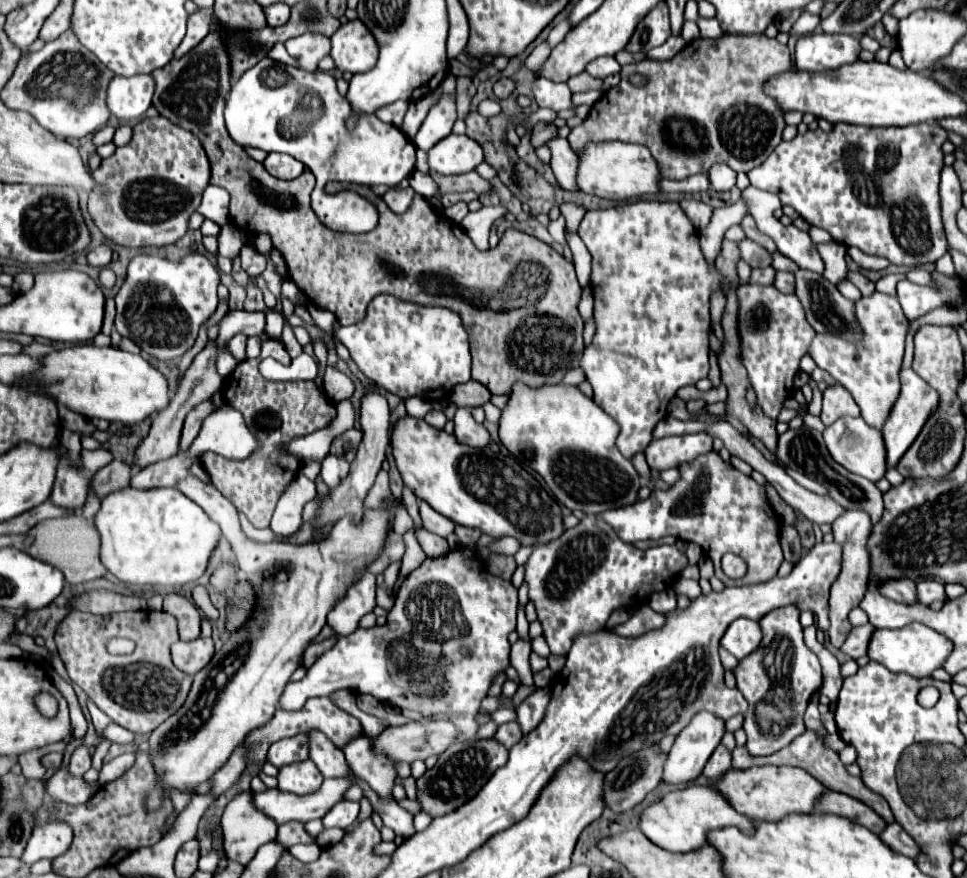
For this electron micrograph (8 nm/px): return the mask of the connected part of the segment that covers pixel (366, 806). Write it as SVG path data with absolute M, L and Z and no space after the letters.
M362 797L362 799L360 800L359 816L352 825L350 825L346 829L344 829L345 834L352 832L363 820L365 820L369 816L371 816L372 812L373 812L373 810L372 810L372 806L371 806L370 802L367 800L367 798Z

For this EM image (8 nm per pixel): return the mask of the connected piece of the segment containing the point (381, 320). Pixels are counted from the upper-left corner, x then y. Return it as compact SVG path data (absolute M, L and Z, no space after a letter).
M377 296L367 310L365 320L353 326L341 326L335 330L341 344L347 346L351 358L357 366L381 366L381 382L397 382L397 394L401 398L421 396L425 400L445 398L455 384L471 380L471 354L467 332L459 316L447 308L417 306L411 302L401 302L395 296Z

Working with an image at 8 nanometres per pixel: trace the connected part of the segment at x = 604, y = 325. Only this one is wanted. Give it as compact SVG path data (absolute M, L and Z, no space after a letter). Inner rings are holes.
M631 202L625 206L617 208L607 208L607 210L591 210L583 216L581 226L579 226L579 236L585 242L587 250L593 256L593 272L591 272L591 286L593 286L593 296L595 296L595 320L597 320L597 332L593 336L593 342L583 350L581 356L581 368L587 376L587 382L593 386L593 400L621 426L619 438L617 438L617 448L625 458L631 458L637 452L645 452L647 446L653 440L653 428L655 424L667 414L667 404L675 396L675 392L681 386L691 386L701 378L707 378L709 374L709 342L707 342L707 330L709 330L709 294L715 288L723 290L723 278L715 270L715 266L709 266L701 254L699 248L699 234L681 210L677 202Z

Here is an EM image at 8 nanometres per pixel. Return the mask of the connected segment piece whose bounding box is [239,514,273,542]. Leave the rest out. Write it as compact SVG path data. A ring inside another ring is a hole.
M239 514L239 522L241 522L241 530L243 530L247 536L251 536L253 540L259 540L259 542L269 542L269 540L273 538L271 530L257 530L257 528L253 528L253 526L249 524L249 520L247 520L243 514Z

